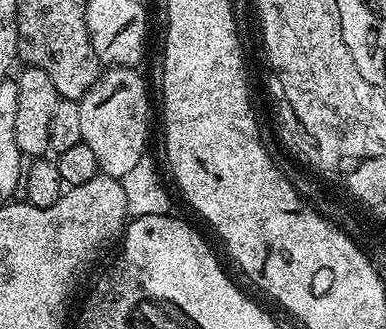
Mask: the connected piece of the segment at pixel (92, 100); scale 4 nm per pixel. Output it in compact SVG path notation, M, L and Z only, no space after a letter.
M112 67L78 104L82 111L82 142L90 147L105 177L123 179L146 156L148 85L136 67Z

